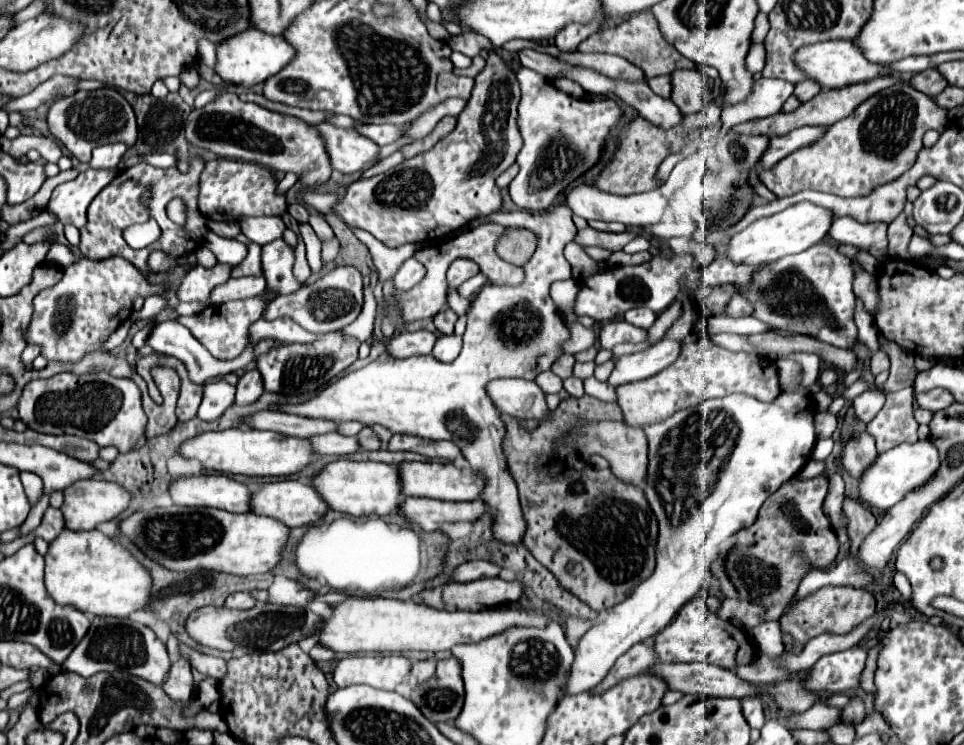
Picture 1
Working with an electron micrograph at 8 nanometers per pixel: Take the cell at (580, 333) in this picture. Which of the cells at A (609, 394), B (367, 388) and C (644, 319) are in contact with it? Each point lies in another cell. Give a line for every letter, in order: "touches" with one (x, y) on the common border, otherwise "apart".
A: apart
B: touches (568, 340)
C: apart

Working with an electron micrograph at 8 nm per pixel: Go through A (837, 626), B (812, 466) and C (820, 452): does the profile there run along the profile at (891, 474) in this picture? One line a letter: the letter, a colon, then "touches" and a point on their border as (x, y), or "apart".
A: apart
B: apart
C: apart

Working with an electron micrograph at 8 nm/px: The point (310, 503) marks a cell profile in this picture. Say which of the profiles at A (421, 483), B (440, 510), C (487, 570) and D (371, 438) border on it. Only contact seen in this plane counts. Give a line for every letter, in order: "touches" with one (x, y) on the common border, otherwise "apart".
A: apart
B: apart
C: apart
D: apart

